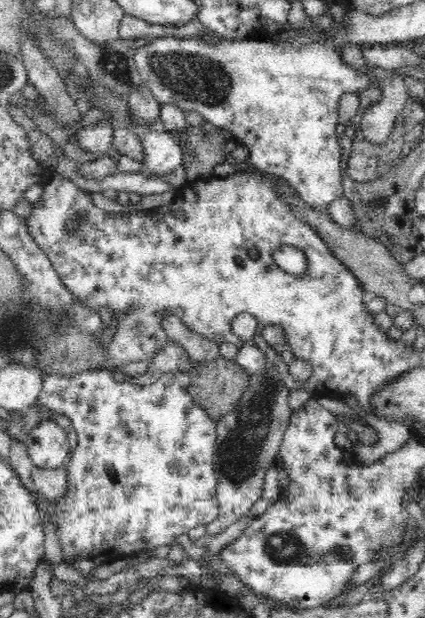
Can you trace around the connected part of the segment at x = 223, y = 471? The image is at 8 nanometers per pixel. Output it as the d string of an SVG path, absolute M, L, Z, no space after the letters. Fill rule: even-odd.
M267 360L266 371L249 375L238 408L217 420L213 466L218 480L219 514L216 520L206 526L206 535L221 534L248 516L252 505L262 496L264 476L279 454L279 444L293 413L288 403L291 389L286 388L279 371L274 363Z

